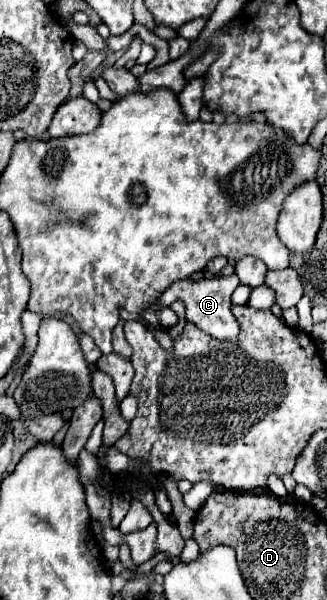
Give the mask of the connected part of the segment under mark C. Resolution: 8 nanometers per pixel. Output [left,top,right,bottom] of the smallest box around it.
[160,274,240,338]

